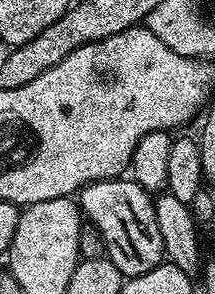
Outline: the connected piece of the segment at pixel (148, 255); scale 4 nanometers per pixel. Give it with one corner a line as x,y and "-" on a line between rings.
119,177
88,183
80,192
82,214
104,237
106,258
120,269
123,277
143,275
164,262
160,225
156,225
156,209
151,192
133,178

